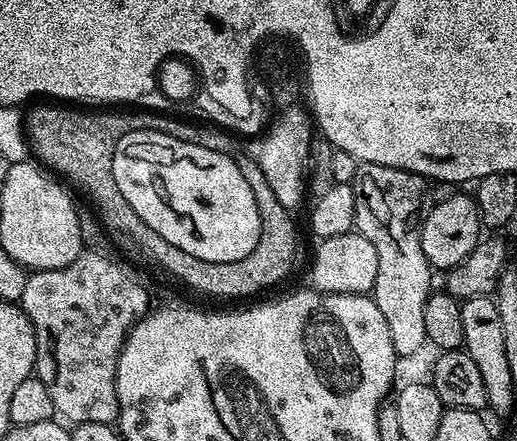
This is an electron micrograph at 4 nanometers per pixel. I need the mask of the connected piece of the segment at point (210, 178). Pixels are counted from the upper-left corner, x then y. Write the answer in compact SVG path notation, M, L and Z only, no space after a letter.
M134 130L117 143L113 155L113 179L117 179L117 191L125 195L125 203L129 203L129 207L133 207L133 211L137 211L161 239L169 239L169 243L181 247L181 251L189 251L189 255L197 259L209 263L233 263L245 259L245 255L257 247L261 231L257 199L253 199L253 191L249 183L245 183L245 175L241 175L239 162L230 153L181 143L181 139L173 139L173 135L161 135L157 131Z

